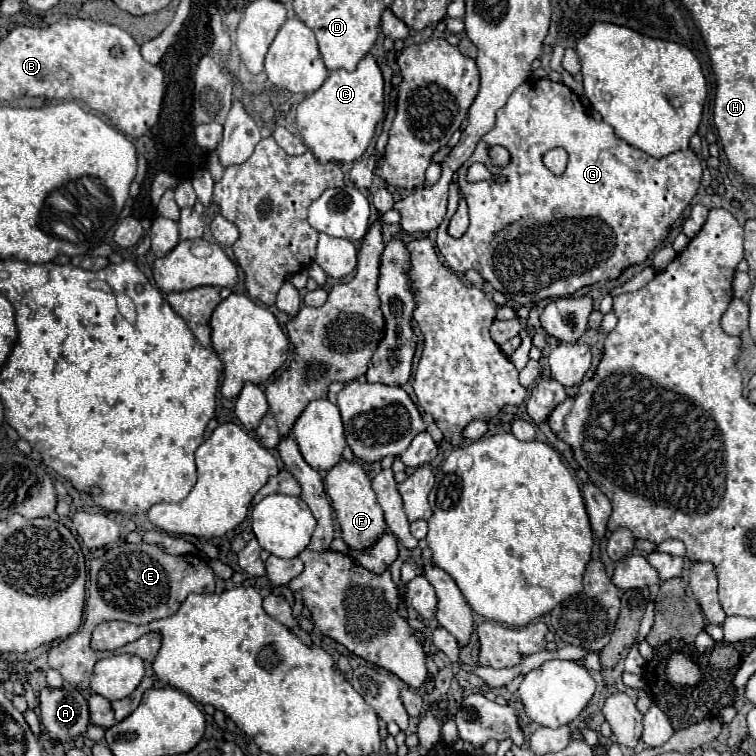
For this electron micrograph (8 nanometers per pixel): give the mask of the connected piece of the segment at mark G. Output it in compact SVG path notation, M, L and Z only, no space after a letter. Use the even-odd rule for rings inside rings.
M529 79L519 85L507 105L497 111L495 127L479 141L475 153L461 171L457 171L457 187L469 205L471 223L467 233L461 239L453 239L447 229L439 229L437 247L455 273L463 275L469 269L477 269L485 281L519 305L531 305L551 297L567 297L599 281L619 279L625 269L641 265L649 253L665 241L671 225L695 197L699 183L701 161L693 149L655 159L619 139L607 123L591 119L579 97L563 83ZM491 145L503 145L509 151L509 165L499 167L491 163ZM555 147L563 147L569 153L567 169L559 177L555 177L541 161L543 153ZM475 161L483 163L491 173L507 175L507 183L469 183L465 179L467 169Z

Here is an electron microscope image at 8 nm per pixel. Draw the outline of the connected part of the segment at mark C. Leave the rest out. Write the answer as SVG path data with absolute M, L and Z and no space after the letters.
M367 53L355 71L337 69L331 71L325 83L297 107L297 129L305 145L315 153L321 163L327 161L359 161L369 147L377 123L385 115L385 91L383 75L377 65L377 59Z

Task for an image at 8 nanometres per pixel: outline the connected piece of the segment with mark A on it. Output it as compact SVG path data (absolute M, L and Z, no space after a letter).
M43 689L39 695L41 723L55 741L75 739L89 725L89 709L81 691Z

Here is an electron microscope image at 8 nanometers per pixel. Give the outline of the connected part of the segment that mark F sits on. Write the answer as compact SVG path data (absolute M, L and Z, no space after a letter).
M341 459L333 469L327 471L327 475L325 475L325 491L329 493L331 505L333 505L335 513L337 513L341 533L343 533L343 541L351 549L365 549L365 547L373 545L379 535L383 535L383 531L385 531L383 511L381 511L381 507L377 503L377 497L375 497L373 489L371 489L371 479L365 473L361 463Z

